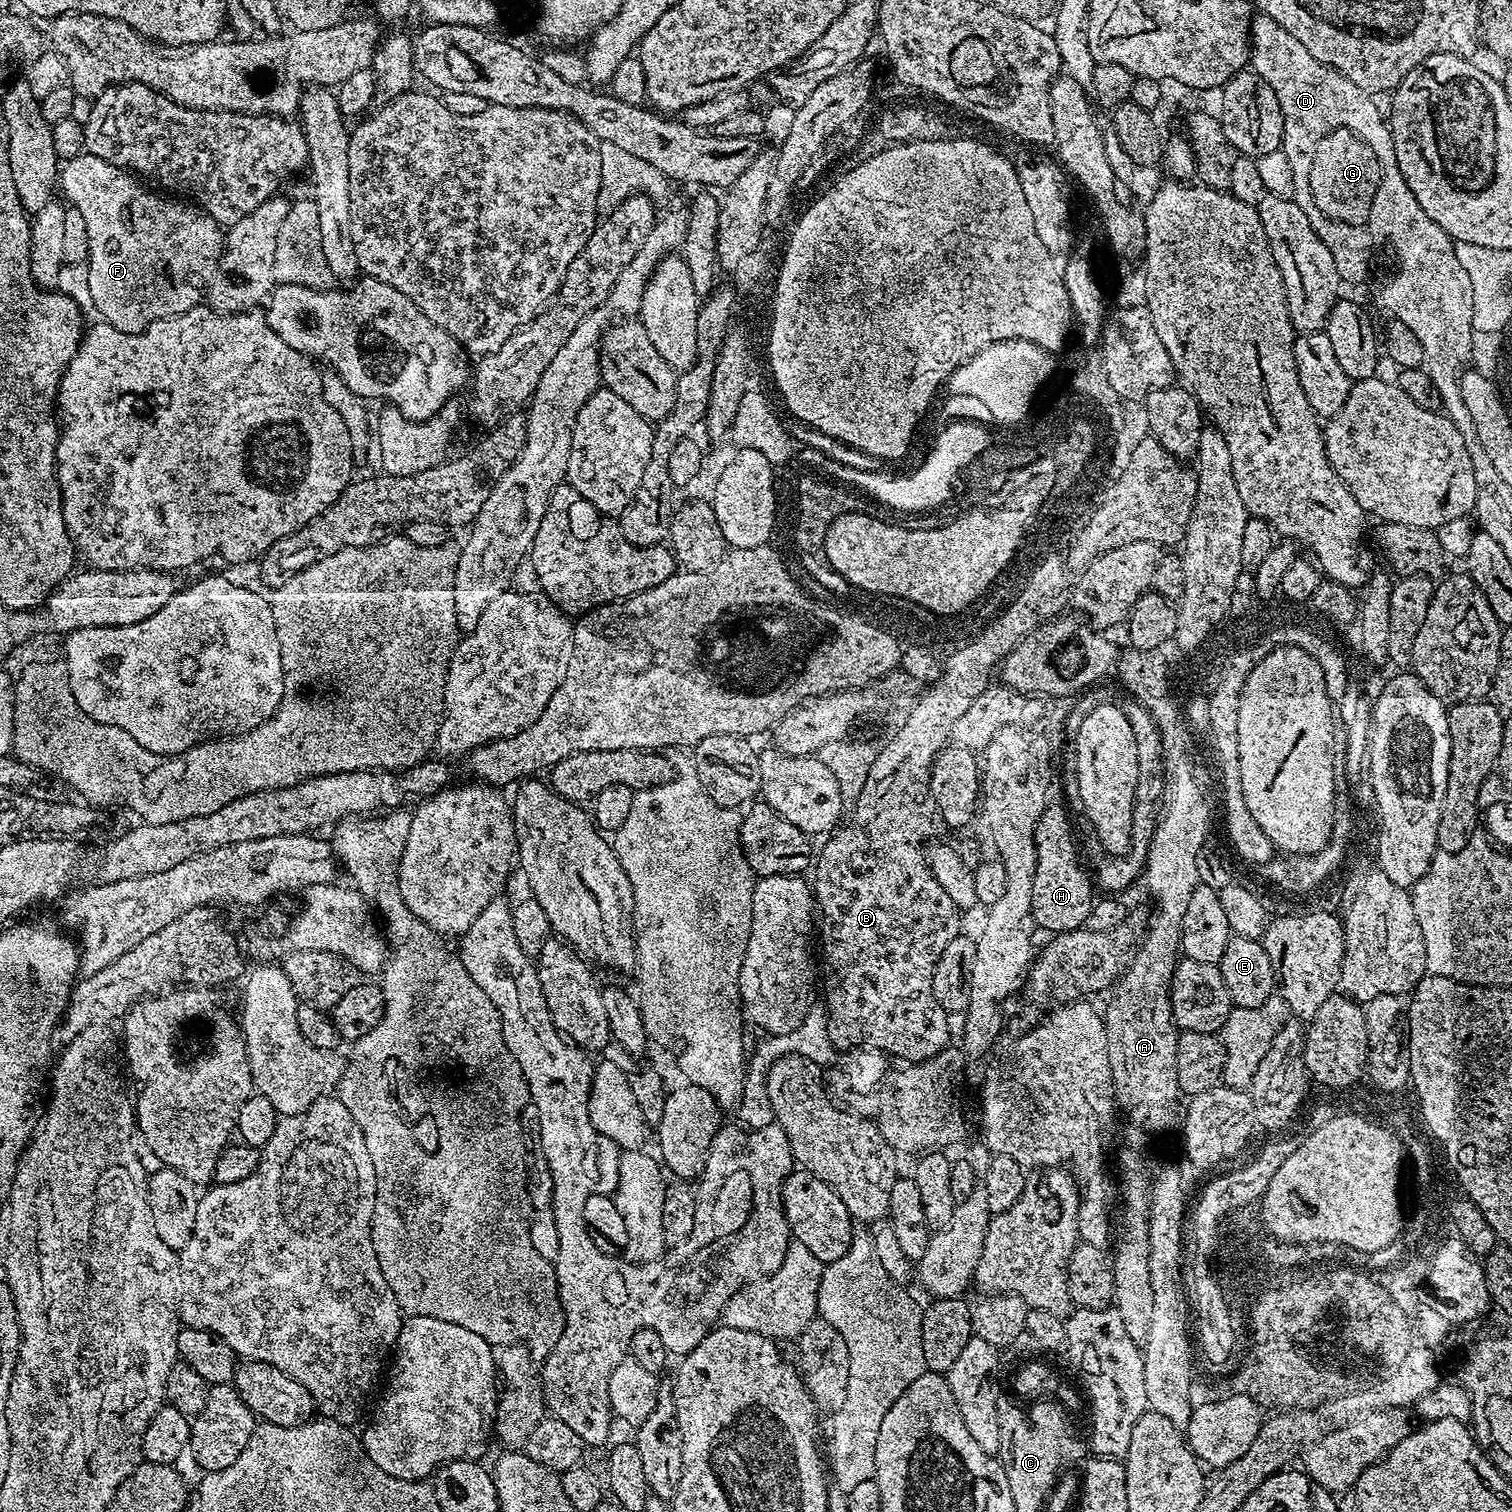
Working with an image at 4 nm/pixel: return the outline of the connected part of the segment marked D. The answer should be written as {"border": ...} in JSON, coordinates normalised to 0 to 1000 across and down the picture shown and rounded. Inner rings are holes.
{"border":[[[833,10],[829,15],[827,22],[829,30],[832,30],[832,40],[829,40],[829,47],[837,54],[845,63],[849,75],[849,94],[847,100],[851,102],[854,116],[854,130],[856,135],[861,137],[861,140],[866,145],[869,153],[872,155],[875,162],[879,165],[882,173],[882,177],[888,187],[901,186],[906,176],[907,163],[911,158],[904,148],[892,148],[879,144],[870,136],[866,123],[866,111],[864,105],[868,105],[872,94],[880,87],[886,85],[894,85],[901,87],[906,95],[910,93],[910,87],[907,87],[907,82],[905,79],[915,77],[905,62],[896,56],[884,45],[873,42],[858,25],[842,13]],[[886,167],[886,169],[884,169]]]}

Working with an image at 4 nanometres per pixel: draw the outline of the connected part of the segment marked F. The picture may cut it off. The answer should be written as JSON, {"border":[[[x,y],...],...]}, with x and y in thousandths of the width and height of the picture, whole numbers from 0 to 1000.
{"border":[[[58,102],[40,109],[38,123],[57,149],[58,192],[62,204],[69,214],[81,220],[93,220],[102,212],[114,211],[133,200],[137,185],[147,167],[148,155],[140,143],[128,136],[110,130],[104,131],[84,112]]]}

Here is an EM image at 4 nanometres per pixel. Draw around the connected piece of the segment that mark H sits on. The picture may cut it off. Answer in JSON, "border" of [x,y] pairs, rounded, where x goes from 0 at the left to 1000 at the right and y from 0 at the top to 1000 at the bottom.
{"border":[[[698,530],[694,531],[690,538],[687,541],[687,546],[684,549],[685,558],[685,575],[684,575],[684,586],[683,589],[683,606],[688,614],[691,614],[693,618],[710,616],[716,614],[720,610],[720,605],[724,597],[723,583],[717,577],[714,572],[714,566],[712,564],[712,556],[709,554],[709,545],[706,543],[706,537]]]}

